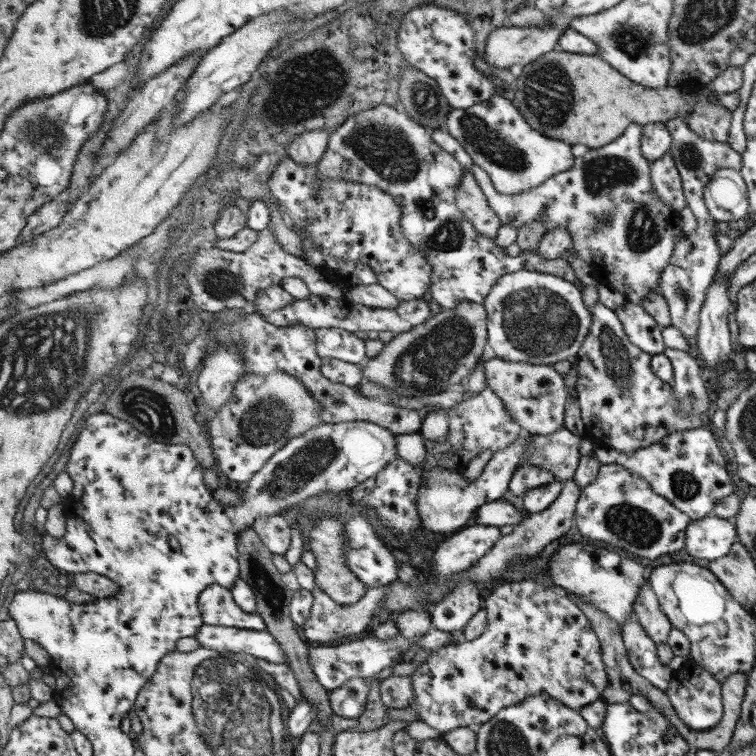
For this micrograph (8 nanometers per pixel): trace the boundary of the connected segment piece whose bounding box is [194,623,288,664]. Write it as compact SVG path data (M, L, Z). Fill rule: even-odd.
M205 623L194 638L201 647L223 652L247 653L272 663L288 664L281 645L267 630L245 630Z

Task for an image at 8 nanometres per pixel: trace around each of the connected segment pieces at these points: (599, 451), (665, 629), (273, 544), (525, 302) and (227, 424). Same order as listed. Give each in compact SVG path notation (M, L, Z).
M702 426L665 436L660 442L625 454L611 448L599 447L593 449L594 457L600 464L618 464L627 470L639 475L645 482L650 483L655 494L666 498L677 510L686 514L689 520L697 520L709 516L713 505L732 493L733 485L730 474L727 473L726 462L722 450L719 448L717 438L713 431Z
M647 578L642 582L638 598L634 601L633 616L654 644L666 642L672 626L660 611L655 593L650 589Z
M283 515L260 516L253 528L259 533L265 546L275 555L283 555L291 546L291 528Z
M529 269L506 274L491 289L484 306L488 313L489 344L497 356L509 362L554 366L570 358L577 358L591 331L591 312L583 302L581 289L567 279L559 278L559 275Z
M275 371L267 378L245 374L238 381L229 402L208 422L225 483L237 487L247 483L291 440L325 423L325 406L302 381L285 371Z

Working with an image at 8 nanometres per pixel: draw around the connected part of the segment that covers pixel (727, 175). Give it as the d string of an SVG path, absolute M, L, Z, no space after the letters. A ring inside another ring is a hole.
M716 170L705 183L702 197L707 212L716 223L731 223L750 215L746 184L739 171Z

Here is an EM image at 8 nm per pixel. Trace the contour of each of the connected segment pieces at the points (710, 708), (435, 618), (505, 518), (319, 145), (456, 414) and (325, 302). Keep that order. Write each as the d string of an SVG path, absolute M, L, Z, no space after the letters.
M689 659L673 670L668 684L664 691L675 711L677 718L688 729L701 731L711 728L719 722L722 717L722 698L720 695L720 684L712 677L711 673L704 671L699 665Z
M463 581L435 604L431 618L437 629L445 632L463 630L473 616L485 608L477 586L479 584L473 581Z
M497 499L483 504L476 514L475 524L485 529L496 529L500 526L507 526L511 524L516 527L520 525L528 516L523 516L523 513L527 513L525 509L519 511L515 508L511 502L507 502L504 499Z
M312 130L302 132L287 148L287 153L299 164L319 164L321 157L328 149L330 132L328 130Z
M485 388L477 395L467 397L462 403L448 411L450 417L449 436L445 442L426 440L428 464L444 468L463 470L476 456L485 450L497 452L513 446L522 429L518 422L506 410L503 401L490 388Z
M311 295L307 300L295 300L277 313L263 313L262 317L277 327L305 325L311 329L344 329L351 333L365 335L368 332L390 332L395 336L413 331L415 326L429 321L431 306L423 298L403 301L397 309L368 308L348 298L336 300L331 296Z

